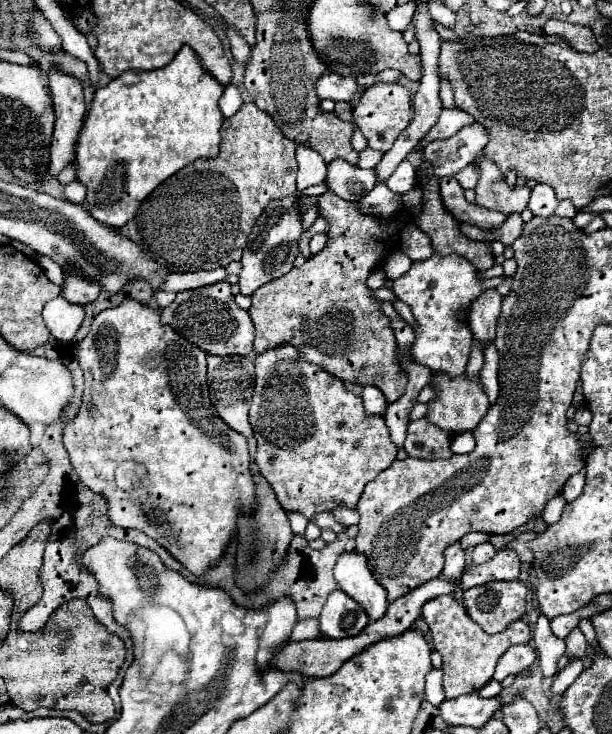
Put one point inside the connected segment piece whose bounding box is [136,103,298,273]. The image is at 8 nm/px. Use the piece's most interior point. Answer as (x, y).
(201, 217)

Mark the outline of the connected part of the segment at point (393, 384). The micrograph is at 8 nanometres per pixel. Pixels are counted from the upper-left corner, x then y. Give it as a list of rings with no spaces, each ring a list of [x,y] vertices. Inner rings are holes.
[[[332,191],[318,197],[320,215],[328,221],[328,243],[324,251],[310,257],[302,267],[262,285],[252,295],[250,319],[254,323],[254,351],[262,353],[282,343],[296,343],[302,359],[328,371],[330,375],[378,387],[386,403],[394,403],[406,391],[408,375],[396,359],[396,339],[390,331],[390,319],[378,309],[380,301],[372,297],[366,285],[374,265],[382,263],[398,249],[398,233],[404,217],[380,219],[358,213],[358,203],[346,203]]]

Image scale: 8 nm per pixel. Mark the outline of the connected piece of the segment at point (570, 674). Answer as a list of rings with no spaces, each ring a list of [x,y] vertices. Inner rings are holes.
[[[572,659],[562,671],[558,671],[556,673],[556,677],[554,677],[554,687],[552,687],[552,691],[554,693],[558,693],[558,695],[562,695],[578,677],[580,677],[580,673],[584,671],[584,665],[582,665],[582,661],[580,659]]]

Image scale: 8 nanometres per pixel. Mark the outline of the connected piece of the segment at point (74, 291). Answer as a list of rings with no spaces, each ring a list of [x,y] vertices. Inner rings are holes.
[[[64,275],[66,285],[62,289],[62,297],[76,305],[88,305],[96,301],[100,295],[100,287],[96,283],[86,283],[84,279],[78,279],[78,275]]]

